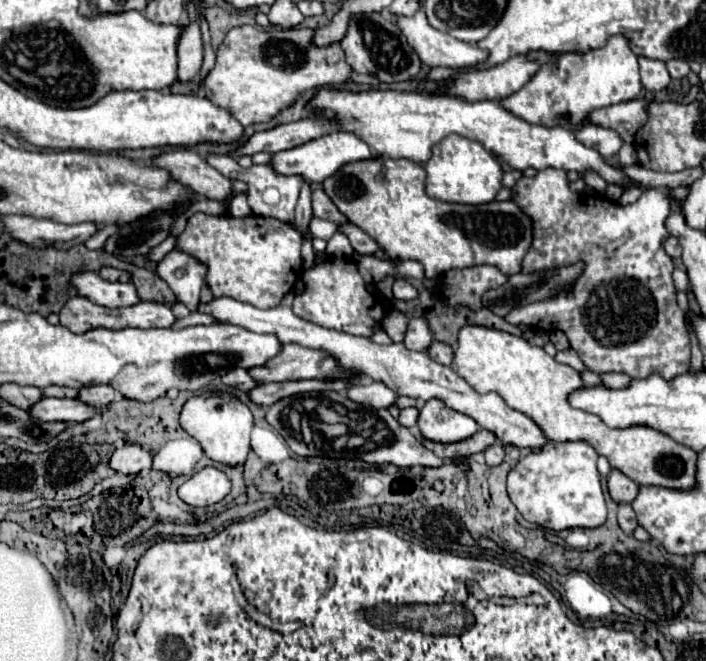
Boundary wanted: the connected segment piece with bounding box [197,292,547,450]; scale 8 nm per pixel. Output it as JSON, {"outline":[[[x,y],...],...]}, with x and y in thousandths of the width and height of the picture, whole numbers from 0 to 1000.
{"outline":[[[409,442],[398,454],[395,463],[381,466],[381,469],[367,469],[356,460],[347,460],[347,457],[339,457],[330,451],[302,451],[299,457],[285,457],[279,472],[296,475],[307,487],[316,487],[316,490],[333,490],[333,493],[341,493],[341,496],[350,496],[350,499],[367,502],[367,505],[387,505],[401,520],[418,517],[418,520],[426,520],[435,526],[460,530],[472,542],[477,542],[477,548],[486,557],[506,557],[525,575],[548,581],[565,599],[582,599],[582,602],[602,605],[602,608],[613,605],[613,602],[627,605],[639,620],[667,629],[681,648],[698,654],[712,672],[727,672],[732,678],[755,678],[758,681],[775,669],[769,654],[752,632],[721,617],[715,611],[715,605],[701,593],[693,593],[693,596],[673,593],[653,569],[647,569],[642,563],[642,557],[610,545],[605,539],[605,533],[585,533],[585,530],[576,530],[571,520],[559,520],[559,517],[551,523],[540,523],[540,520],[531,520],[525,511],[511,511],[511,508],[500,508],[500,505],[489,505],[489,502],[477,502],[477,499],[463,499],[458,493],[449,493],[443,487],[435,487],[435,484],[418,478],[412,469],[412,457],[415,457],[415,442]]]}

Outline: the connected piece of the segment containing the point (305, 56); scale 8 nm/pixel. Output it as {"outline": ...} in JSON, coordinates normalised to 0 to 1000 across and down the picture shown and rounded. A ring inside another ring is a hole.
{"outline":[[[339,39],[327,42],[319,51],[319,61],[307,73],[307,91],[302,106],[290,115],[285,133],[290,136],[290,148],[299,151],[310,163],[322,163],[333,182],[344,191],[358,185],[384,182],[398,163],[407,163],[418,154],[418,148],[432,136],[446,136],[452,130],[477,130],[494,121],[497,103],[489,94],[486,76],[480,67],[469,67],[463,73],[452,73],[441,67],[443,45],[438,42],[412,42],[412,45],[373,45],[364,39]]]}

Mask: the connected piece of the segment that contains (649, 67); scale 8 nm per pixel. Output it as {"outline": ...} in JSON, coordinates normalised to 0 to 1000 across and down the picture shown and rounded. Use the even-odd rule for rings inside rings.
{"outline":[[[908,85],[905,106],[908,106],[908,127],[922,139],[945,133],[948,121],[950,121],[948,109],[942,103],[942,94],[936,94],[936,91],[922,91],[922,88]]]}

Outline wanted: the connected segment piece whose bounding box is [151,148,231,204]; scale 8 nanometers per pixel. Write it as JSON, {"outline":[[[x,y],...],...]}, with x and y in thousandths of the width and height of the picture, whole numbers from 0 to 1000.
{"outline":[[[248,224],[242,230],[228,230],[214,239],[214,251],[237,257],[248,275],[273,284],[279,297],[324,309],[324,269],[299,254],[293,242],[273,224]]]}

